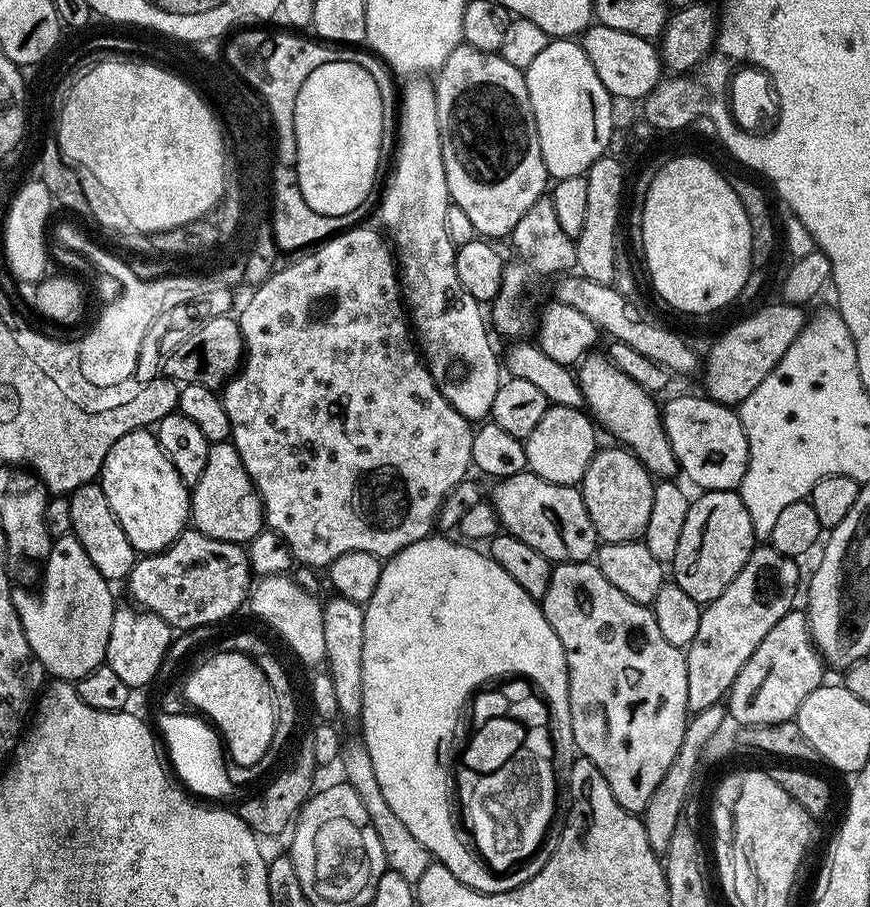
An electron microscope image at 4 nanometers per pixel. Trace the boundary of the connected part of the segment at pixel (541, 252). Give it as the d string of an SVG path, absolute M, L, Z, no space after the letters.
M545 194L538 202L534 202L534 206L530 206L530 210L526 210L526 214L522 214L518 226L514 226L510 243L516 251L516 260L509 259L504 265L504 281L496 299L491 301L490 320L494 328L496 323L496 328L502 335L509 336L509 341L516 342L521 338L531 337L528 335L531 332L533 335L538 328L537 312L544 284L532 279L535 276L559 277L561 274L571 273L576 268L576 242L566 234L566 230L562 230L551 195Z

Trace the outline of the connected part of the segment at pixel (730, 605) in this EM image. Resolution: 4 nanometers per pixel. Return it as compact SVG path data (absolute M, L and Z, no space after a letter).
M757 546L753 548L746 566L738 570L738 578L718 594L709 604L703 605L698 622L698 634L694 634L694 642L686 649L688 669L686 670L686 702L689 713L695 714L706 710L706 706L721 703L732 689L734 678L738 678L738 670L746 666L750 654L758 650L758 642L778 626L783 616L793 611L792 599L796 596L796 587L800 584L800 568L795 559L790 556L778 554L770 546Z

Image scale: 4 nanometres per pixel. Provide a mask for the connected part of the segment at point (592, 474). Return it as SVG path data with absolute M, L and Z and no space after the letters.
M601 447L596 452L592 461L586 466L583 480L578 484L580 493L584 495L586 510L590 514L590 522L594 522L596 535L606 544L640 540L646 530L646 522L650 522L650 506L654 506L654 477L652 473L627 448L612 447L616 448Z

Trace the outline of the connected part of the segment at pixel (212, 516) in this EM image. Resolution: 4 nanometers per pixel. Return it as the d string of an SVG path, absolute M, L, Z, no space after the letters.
M230 442L209 447L206 470L202 470L202 478L198 478L190 495L190 520L197 532L215 540L247 545L258 533L265 531L264 503L260 501L258 490L246 472L238 450Z

